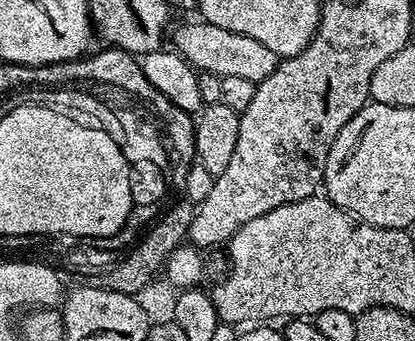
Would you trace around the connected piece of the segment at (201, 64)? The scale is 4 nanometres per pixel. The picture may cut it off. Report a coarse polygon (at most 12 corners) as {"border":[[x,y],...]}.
{"border":[[203,21],[173,30],[197,72],[266,81],[281,58]]}

